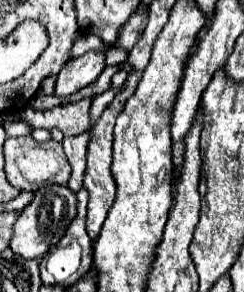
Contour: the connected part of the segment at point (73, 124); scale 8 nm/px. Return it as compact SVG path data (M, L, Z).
M84 98L80 102L56 106L44 112L28 106L20 110L20 118L28 122L32 128L44 128L44 130L58 128L64 136L80 136L90 128L90 104L92 98Z

